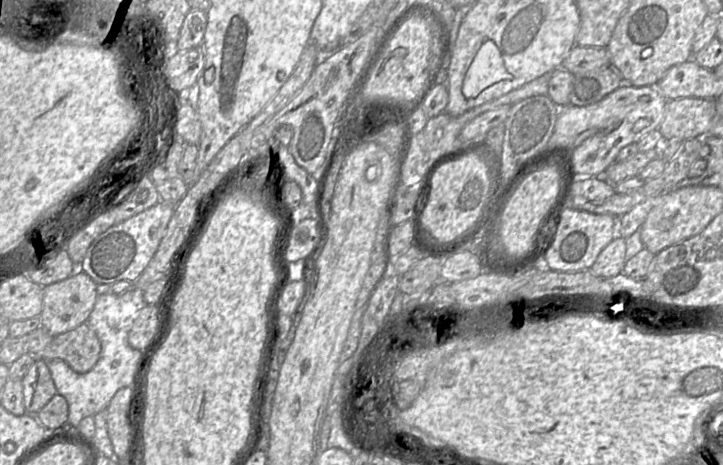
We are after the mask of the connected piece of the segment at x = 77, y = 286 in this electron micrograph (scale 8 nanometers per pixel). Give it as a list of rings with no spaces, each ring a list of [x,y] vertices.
[[[79,267],[67,279],[44,286],[43,309],[39,316],[41,327],[54,337],[86,323],[98,296],[96,286],[97,283]]]

